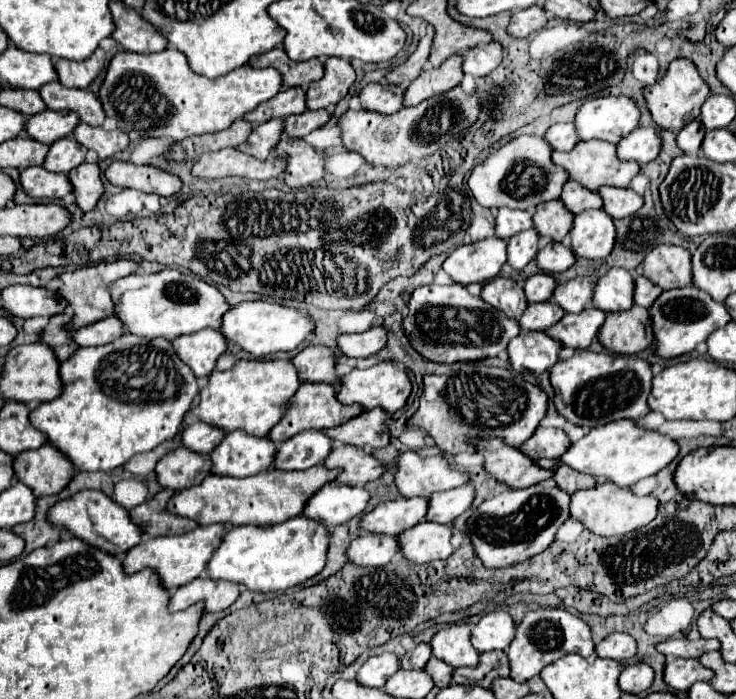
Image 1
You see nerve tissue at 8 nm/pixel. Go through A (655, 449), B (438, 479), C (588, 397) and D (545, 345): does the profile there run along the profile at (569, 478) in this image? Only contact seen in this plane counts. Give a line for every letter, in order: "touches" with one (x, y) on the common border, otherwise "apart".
A: touches (578, 471)
B: apart
C: apart
D: apart

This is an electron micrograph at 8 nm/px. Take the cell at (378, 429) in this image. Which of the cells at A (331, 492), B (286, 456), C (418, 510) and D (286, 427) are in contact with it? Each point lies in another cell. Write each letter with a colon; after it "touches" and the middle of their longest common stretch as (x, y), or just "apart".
A: apart
B: touches (329, 436)
C: apart
D: touches (344, 421)

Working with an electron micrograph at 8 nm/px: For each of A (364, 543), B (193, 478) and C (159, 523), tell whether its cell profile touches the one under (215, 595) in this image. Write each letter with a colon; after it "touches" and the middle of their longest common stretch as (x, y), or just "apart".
A: apart
B: apart
C: apart

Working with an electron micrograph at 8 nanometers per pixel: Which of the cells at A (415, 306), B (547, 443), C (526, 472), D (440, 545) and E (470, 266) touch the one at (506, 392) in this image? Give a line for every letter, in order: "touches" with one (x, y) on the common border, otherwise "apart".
A: touches (463, 361)
B: touches (530, 437)
C: touches (495, 437)
D: apart
E: apart

